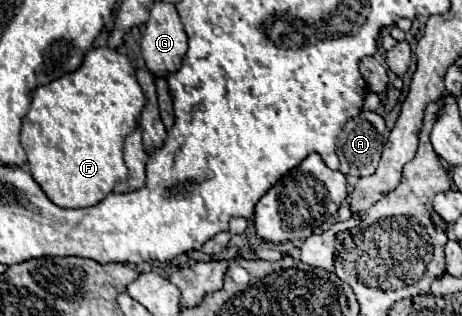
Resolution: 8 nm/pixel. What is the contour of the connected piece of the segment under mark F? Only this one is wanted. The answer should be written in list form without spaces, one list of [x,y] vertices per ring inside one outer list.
[[[111,47],[91,49],[77,71],[43,85],[33,93],[31,107],[21,127],[21,145],[27,153],[33,179],[55,205],[67,209],[97,205],[113,191],[115,183],[129,177],[129,169],[123,161],[123,143],[137,129],[137,119],[145,103],[147,97],[137,83],[129,57]]]

